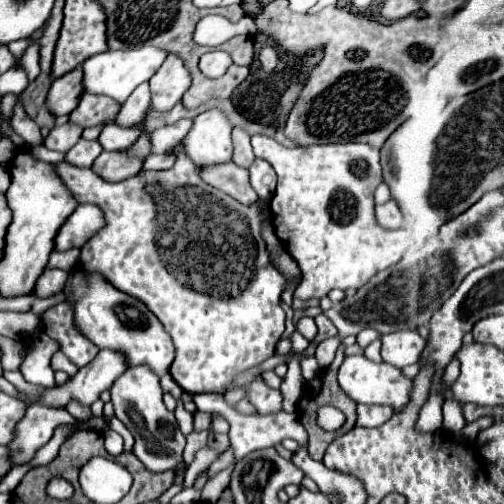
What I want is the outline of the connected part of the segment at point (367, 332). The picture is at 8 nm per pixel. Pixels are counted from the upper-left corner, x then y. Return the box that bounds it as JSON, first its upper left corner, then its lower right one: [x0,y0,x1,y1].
[357,328,381,348]

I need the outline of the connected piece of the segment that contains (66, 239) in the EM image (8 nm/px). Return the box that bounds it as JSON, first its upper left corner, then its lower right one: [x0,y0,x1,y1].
[55,204,105,250]

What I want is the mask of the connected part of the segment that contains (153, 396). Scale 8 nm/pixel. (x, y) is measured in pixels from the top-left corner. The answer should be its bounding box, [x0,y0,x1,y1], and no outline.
[111,366,185,472]

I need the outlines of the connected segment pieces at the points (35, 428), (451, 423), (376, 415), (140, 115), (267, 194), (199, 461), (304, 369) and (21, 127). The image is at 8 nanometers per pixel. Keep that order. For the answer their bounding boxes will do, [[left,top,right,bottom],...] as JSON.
[[7,406,71,464],[443,402,465,432],[357,404,393,428],[115,82,151,128],[249,158,275,198],[183,446,221,488],[299,356,319,380],[11,102,43,146]]

